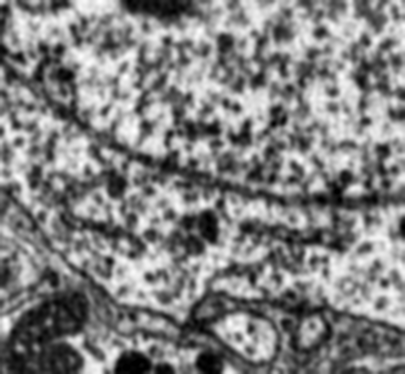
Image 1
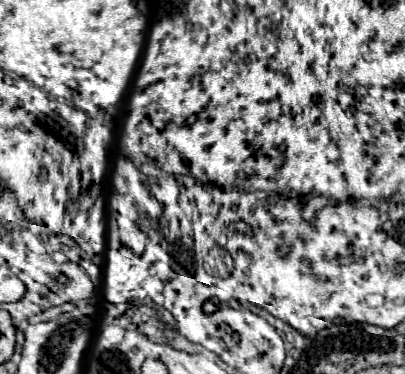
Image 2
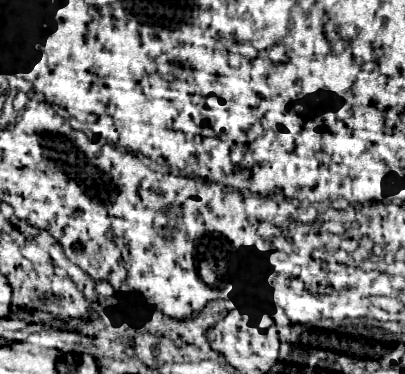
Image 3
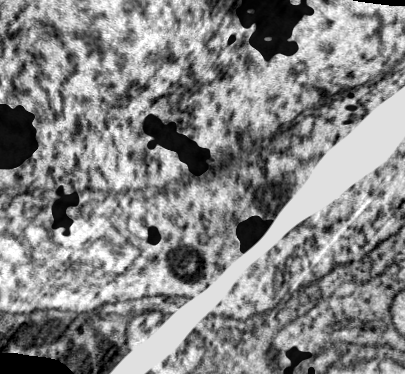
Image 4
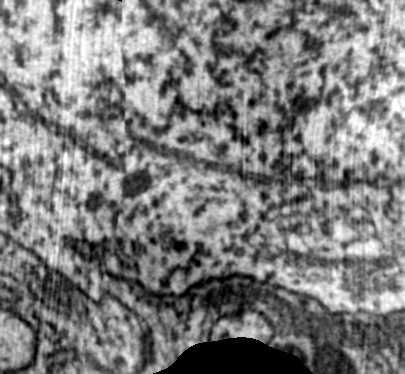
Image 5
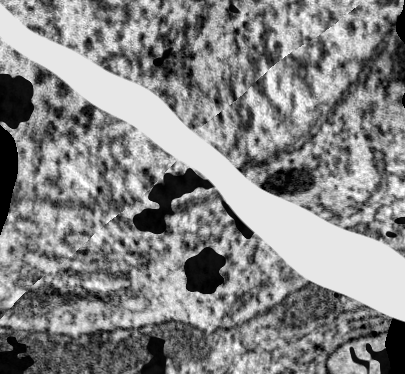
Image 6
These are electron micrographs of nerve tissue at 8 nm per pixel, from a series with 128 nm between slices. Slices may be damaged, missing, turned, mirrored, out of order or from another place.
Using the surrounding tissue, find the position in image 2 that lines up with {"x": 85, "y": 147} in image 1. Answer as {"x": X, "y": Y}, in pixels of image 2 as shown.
{"x": 93, "y": 133}

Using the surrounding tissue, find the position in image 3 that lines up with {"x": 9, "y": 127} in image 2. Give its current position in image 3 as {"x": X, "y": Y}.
{"x": 5, "y": 145}

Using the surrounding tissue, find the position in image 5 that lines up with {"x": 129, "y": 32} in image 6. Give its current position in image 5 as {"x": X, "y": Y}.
{"x": 306, "y": 47}

